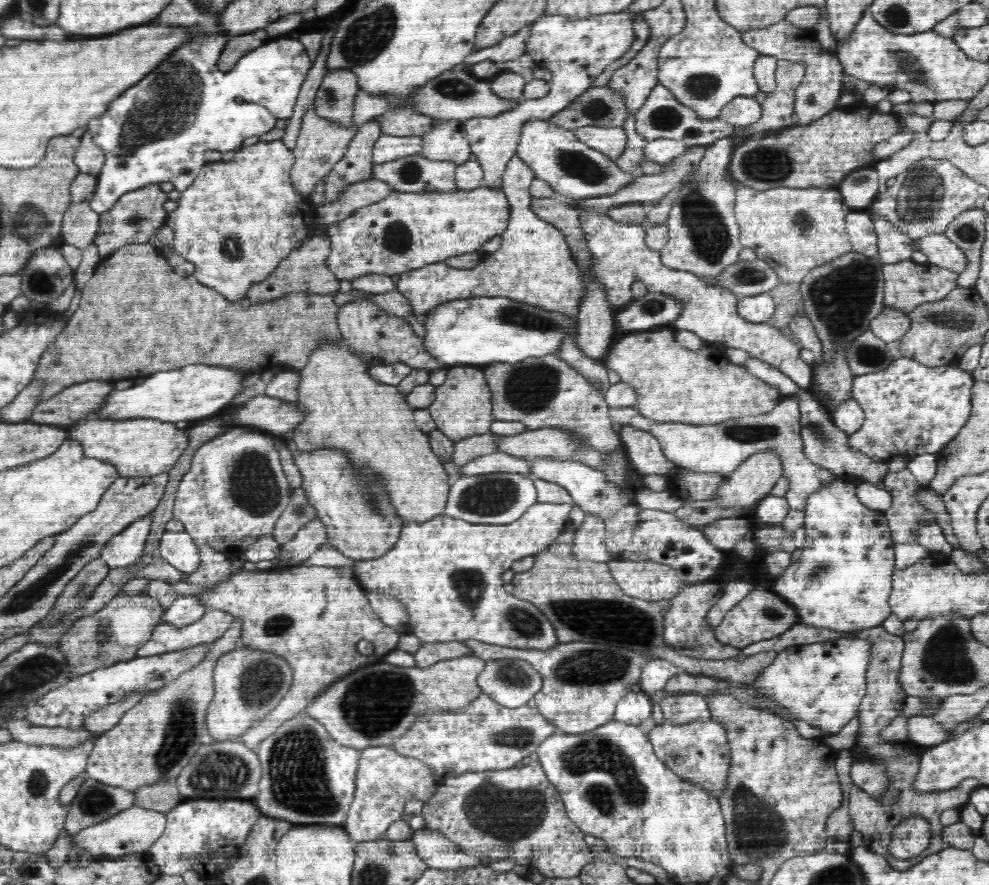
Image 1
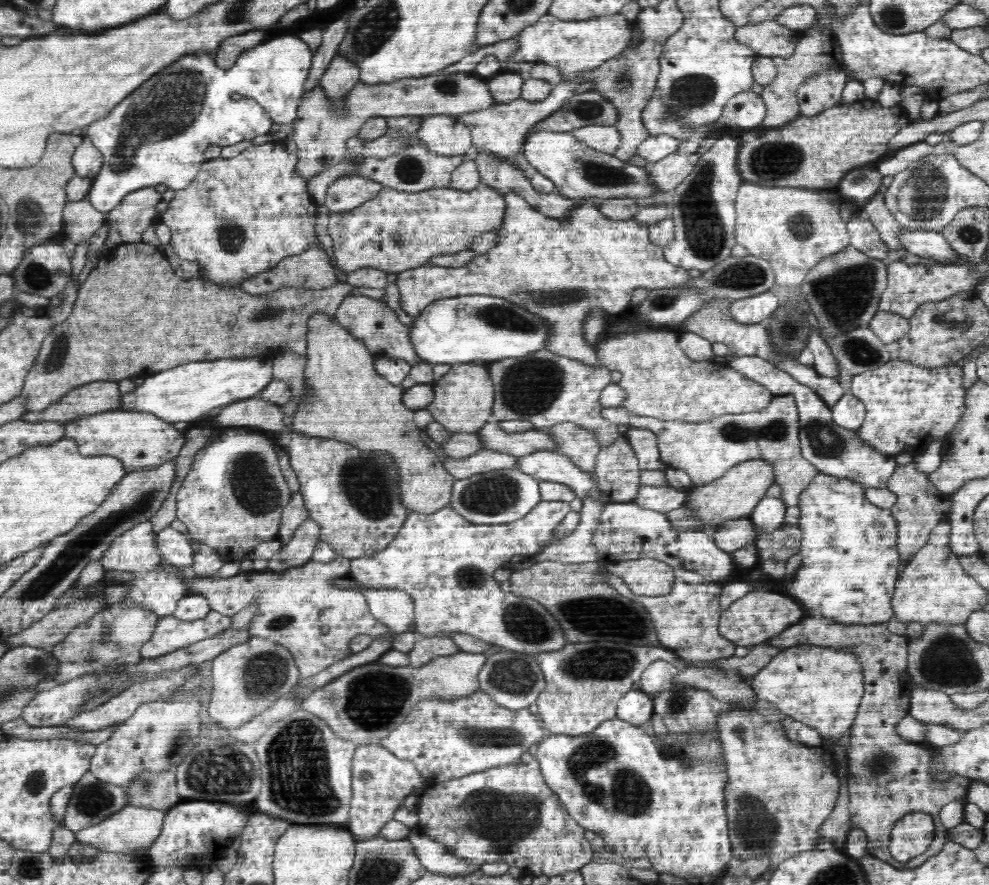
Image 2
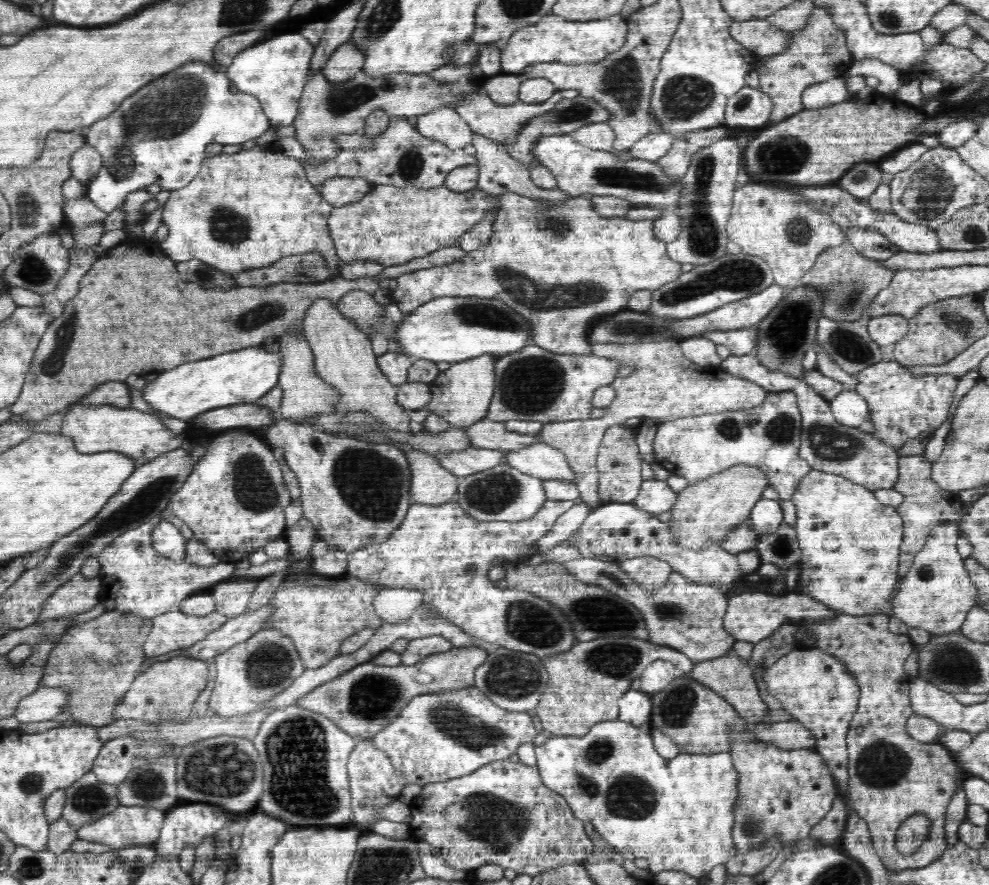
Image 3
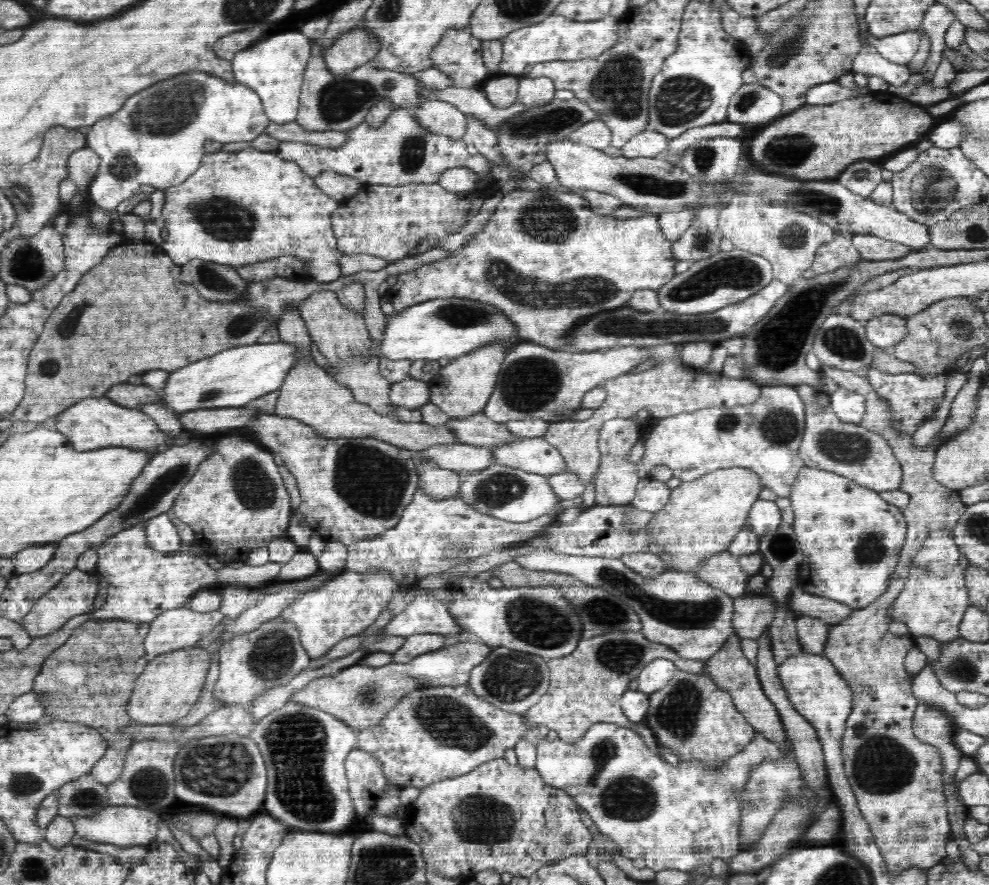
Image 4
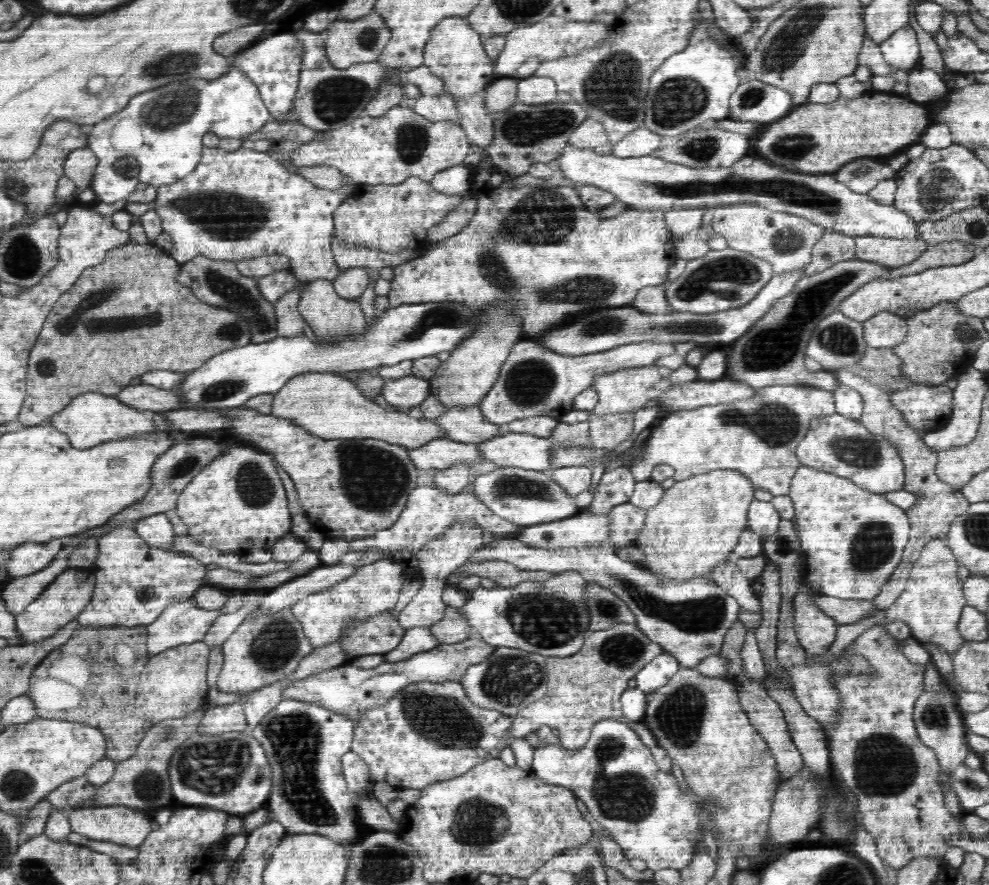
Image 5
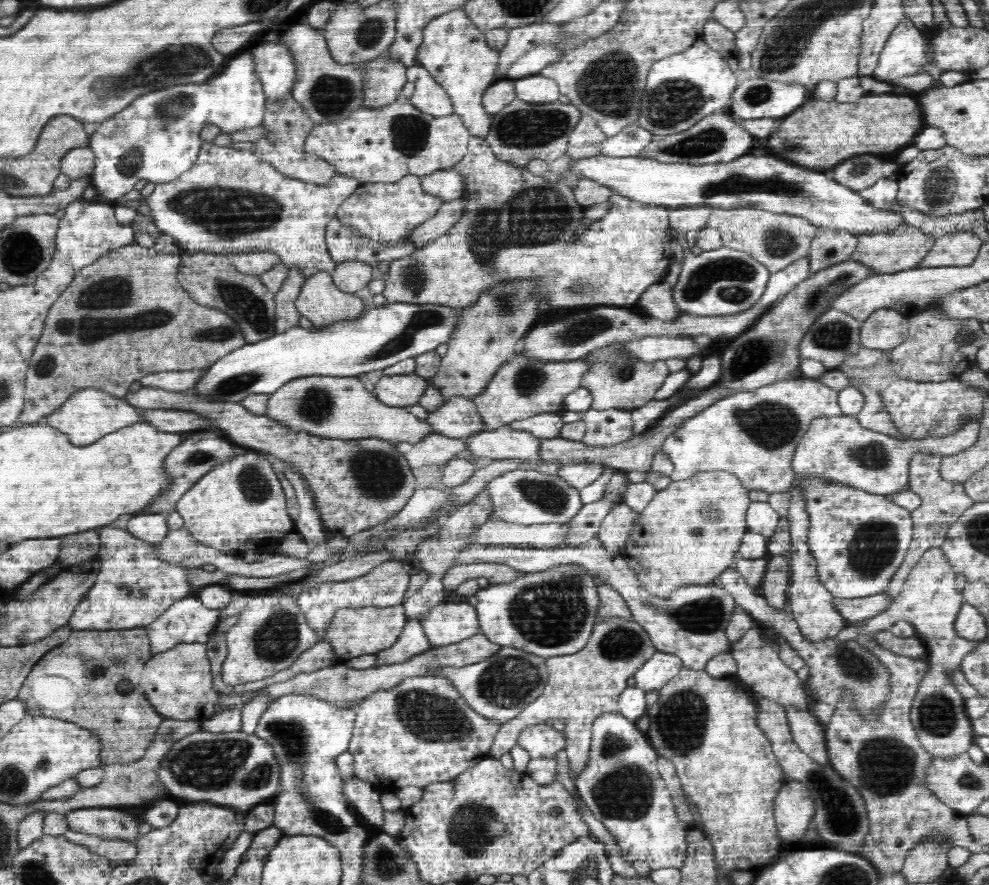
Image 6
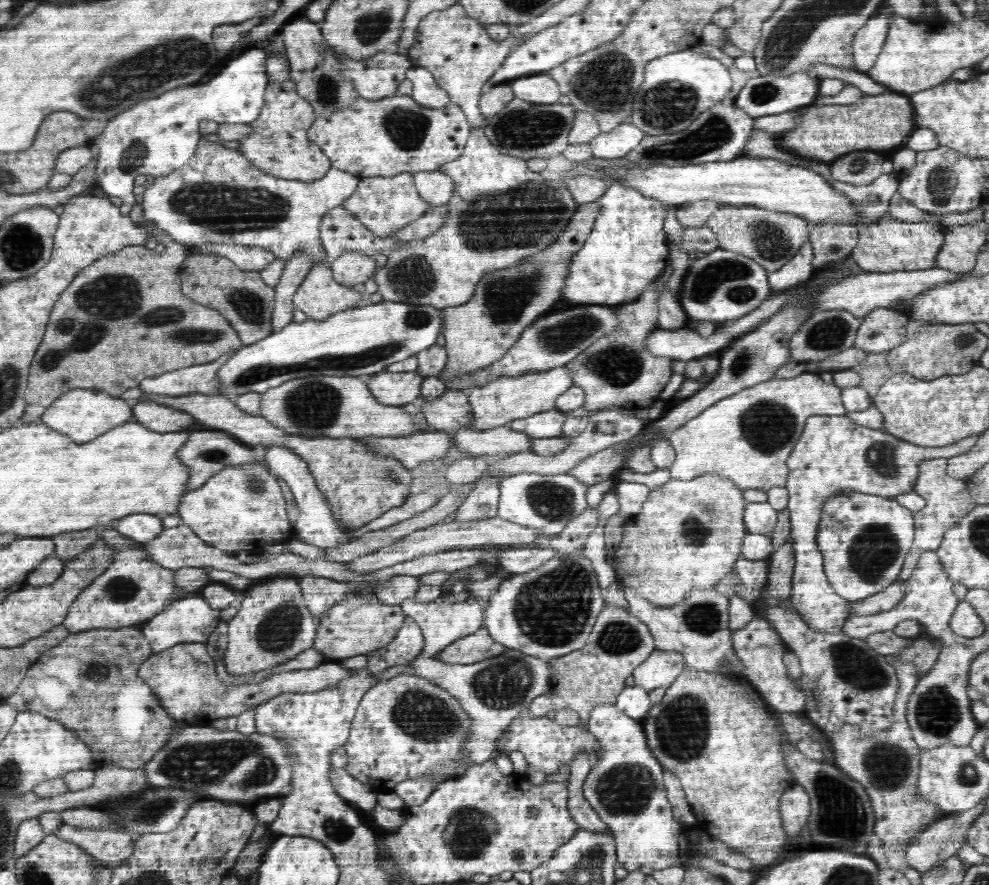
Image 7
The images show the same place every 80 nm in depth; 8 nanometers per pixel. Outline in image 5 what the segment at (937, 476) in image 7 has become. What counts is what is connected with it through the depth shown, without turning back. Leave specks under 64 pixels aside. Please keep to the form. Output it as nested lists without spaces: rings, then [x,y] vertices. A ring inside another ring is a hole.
[[[834,372],[836,376],[839,376],[840,385],[848,386],[853,390],[856,390],[863,398],[864,407],[863,414],[860,418],[861,424],[872,433],[883,436],[888,442],[898,447],[898,453],[902,455],[903,465],[905,470],[905,482],[904,489],[914,494],[918,500],[910,508],[907,508],[907,517],[911,521],[911,536],[907,542],[905,549],[903,550],[902,560],[899,565],[894,569],[890,580],[883,586],[878,596],[873,598],[875,602],[875,613],[880,610],[887,610],[890,608],[900,593],[905,589],[908,582],[909,574],[912,565],[923,548],[934,539],[947,538],[950,526],[954,522],[954,519],[961,514],[964,514],[965,510],[970,506],[970,502],[962,495],[960,489],[952,489],[950,484],[940,480],[935,473],[938,453],[927,446],[924,446],[921,442],[921,437],[916,430],[910,429],[902,418],[900,413],[893,408],[891,402],[889,402],[889,393],[884,392],[878,386],[870,384],[863,377],[860,377],[855,372]]]

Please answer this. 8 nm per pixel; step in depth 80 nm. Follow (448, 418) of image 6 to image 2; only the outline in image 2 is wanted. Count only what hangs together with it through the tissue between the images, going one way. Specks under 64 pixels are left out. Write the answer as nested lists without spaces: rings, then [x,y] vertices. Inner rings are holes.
[[[490,420],[476,434],[484,448],[515,457],[532,454],[536,450],[557,450],[556,441],[546,430],[508,433],[500,423]]]

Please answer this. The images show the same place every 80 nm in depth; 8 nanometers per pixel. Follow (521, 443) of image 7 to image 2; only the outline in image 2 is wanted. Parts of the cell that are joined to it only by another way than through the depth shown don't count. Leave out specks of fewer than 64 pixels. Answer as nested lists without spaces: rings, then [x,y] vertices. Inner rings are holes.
[[[536,450],[532,454],[516,457],[517,468],[538,481],[559,482],[568,486],[579,499],[594,499],[602,504],[608,503],[600,491],[597,479],[588,471],[578,469],[570,457],[558,450]]]

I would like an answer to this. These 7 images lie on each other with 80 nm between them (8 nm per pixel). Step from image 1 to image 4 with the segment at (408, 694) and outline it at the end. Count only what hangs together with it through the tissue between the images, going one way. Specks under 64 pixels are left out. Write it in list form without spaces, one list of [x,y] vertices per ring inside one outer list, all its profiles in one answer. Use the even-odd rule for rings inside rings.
[[[468,641],[448,643],[440,650],[420,654],[406,663],[392,662],[378,668],[356,663],[337,671],[334,675],[310,680],[302,690],[292,694],[292,701],[327,711],[357,732],[366,730],[376,726],[380,718],[384,718],[384,714],[388,714],[388,710],[392,710],[396,702],[400,702],[400,698],[404,698],[412,690],[428,685],[468,685],[468,676],[472,672],[472,667],[484,662],[491,650],[490,645]]]

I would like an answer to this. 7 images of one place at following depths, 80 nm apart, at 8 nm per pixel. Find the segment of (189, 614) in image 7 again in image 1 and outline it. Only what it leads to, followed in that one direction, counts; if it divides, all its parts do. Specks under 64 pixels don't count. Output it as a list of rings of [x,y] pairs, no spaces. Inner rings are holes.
[[[208,608],[205,615],[188,626],[176,627],[172,623],[160,622],[150,640],[136,651],[140,658],[156,657],[202,643],[213,643],[222,639],[235,616],[224,611]]]

